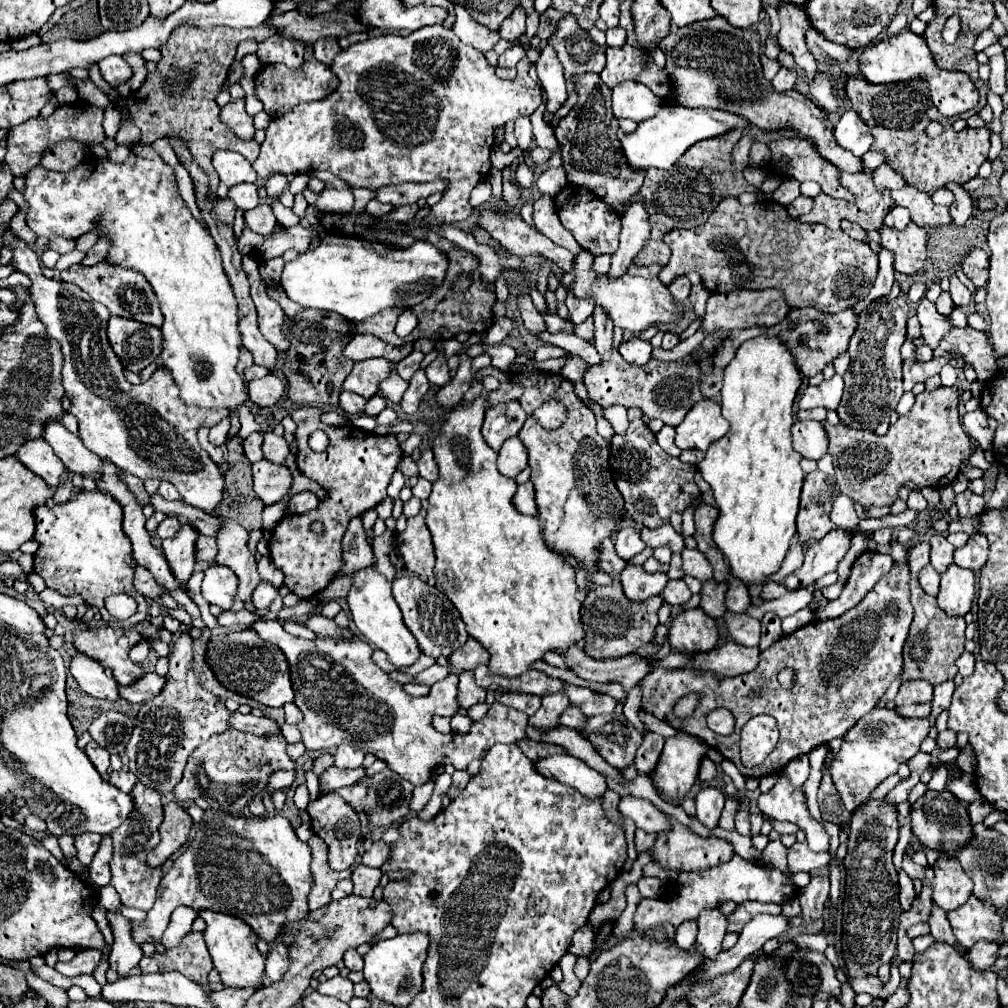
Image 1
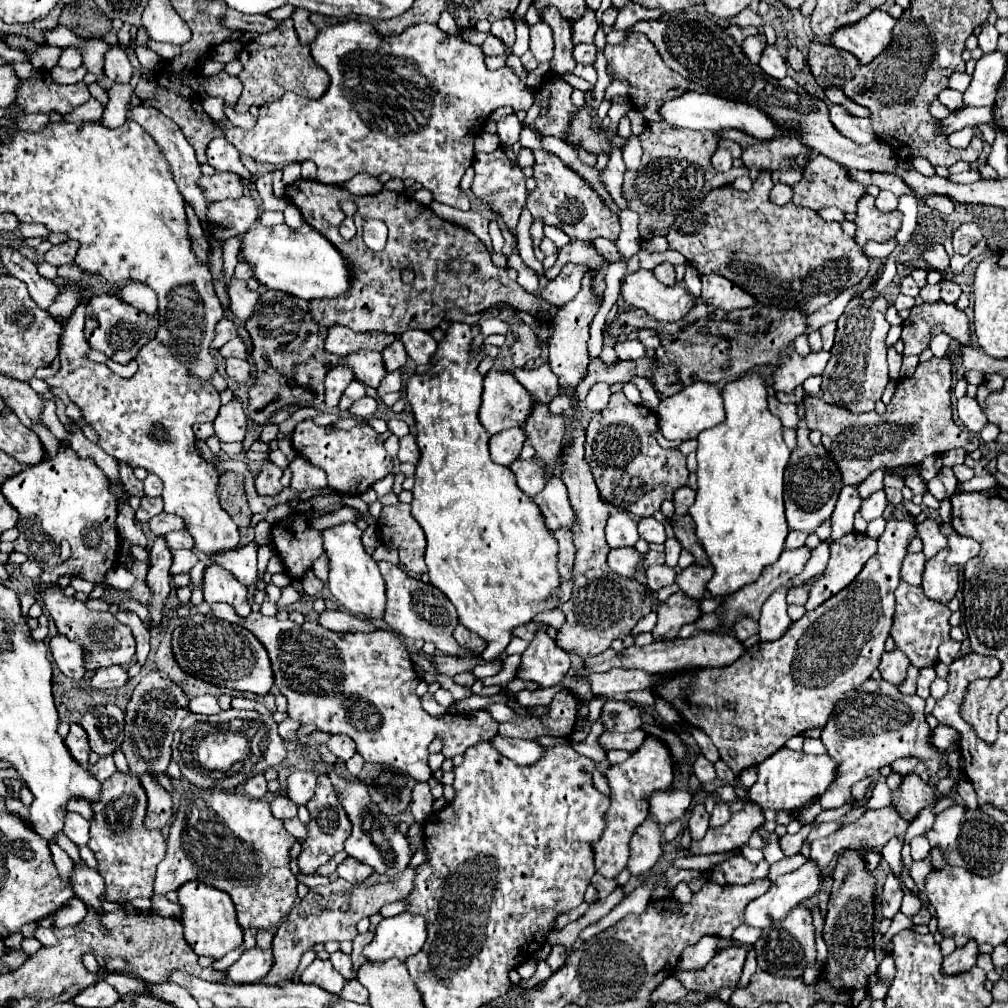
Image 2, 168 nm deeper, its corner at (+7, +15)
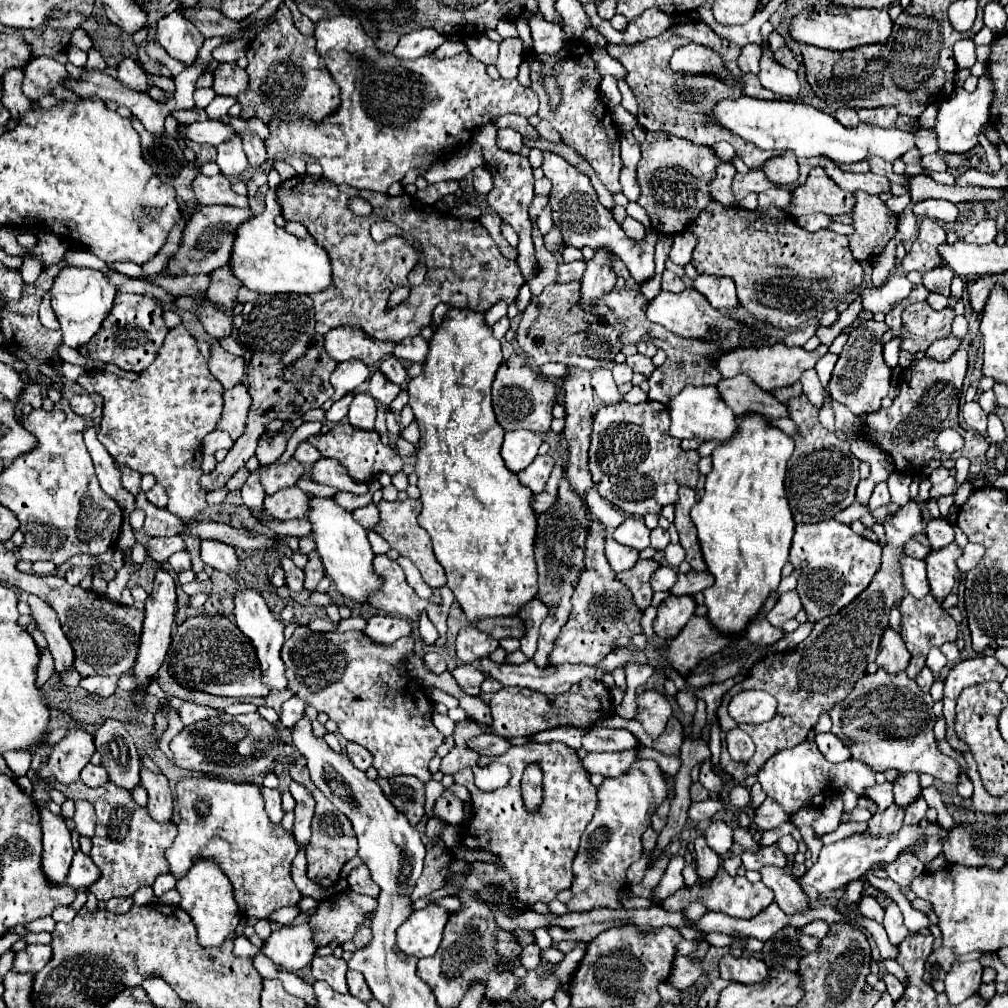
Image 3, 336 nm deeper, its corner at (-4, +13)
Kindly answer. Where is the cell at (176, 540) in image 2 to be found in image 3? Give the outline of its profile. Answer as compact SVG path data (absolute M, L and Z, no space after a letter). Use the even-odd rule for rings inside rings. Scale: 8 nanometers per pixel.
M170 536L170 538L150 538L146 542L146 550L148 550L148 558L152 558L158 564L164 564L170 554L184 550L184 542L180 536Z

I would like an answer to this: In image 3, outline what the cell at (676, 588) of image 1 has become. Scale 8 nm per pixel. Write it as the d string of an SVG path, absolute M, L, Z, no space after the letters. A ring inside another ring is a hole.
M660 566L650 578L652 590L660 590L660 592L668 592L670 586L674 586L674 582L676 582L676 570L670 566Z

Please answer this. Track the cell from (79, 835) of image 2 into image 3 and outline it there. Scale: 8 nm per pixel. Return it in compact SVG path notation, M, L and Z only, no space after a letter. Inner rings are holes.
M76 800L76 812L74 812L74 824L76 824L76 832L80 836L88 836L92 838L94 834L94 826L96 826L96 816L94 816L94 806L86 800Z

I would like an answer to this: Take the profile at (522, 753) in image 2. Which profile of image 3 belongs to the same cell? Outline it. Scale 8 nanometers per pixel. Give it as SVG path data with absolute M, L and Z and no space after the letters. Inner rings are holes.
M486 732L486 734L480 734L472 740L468 740L468 748L474 750L476 754L480 754L480 756L492 758L492 756L504 754L504 750L508 750L510 744L508 744L506 738L500 738L500 736L494 736L494 734Z

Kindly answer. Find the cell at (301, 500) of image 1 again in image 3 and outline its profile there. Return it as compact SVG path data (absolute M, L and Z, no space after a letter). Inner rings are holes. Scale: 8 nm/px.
M320 458L312 468L312 478L318 484L328 484L328 486L334 486L344 492L352 492L352 494L368 492L368 486L364 482L354 482L348 476L348 470L332 458Z

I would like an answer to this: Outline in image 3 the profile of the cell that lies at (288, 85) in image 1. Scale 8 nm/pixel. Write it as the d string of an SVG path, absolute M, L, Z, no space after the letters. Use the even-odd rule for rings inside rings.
M282 4L274 20L258 32L248 44L248 88L236 100L242 104L242 120L260 118L270 124L272 118L278 122L298 122L308 118L320 122L340 106L340 86L330 76L324 60L316 50L314 36L300 34L294 26L290 10Z

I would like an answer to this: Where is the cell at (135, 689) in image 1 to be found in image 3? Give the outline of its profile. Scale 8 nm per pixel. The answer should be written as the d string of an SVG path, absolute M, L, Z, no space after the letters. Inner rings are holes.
M92 676L92 678L82 678L80 686L88 692L94 692L98 696L110 696L116 690L118 678L102 678L102 676Z

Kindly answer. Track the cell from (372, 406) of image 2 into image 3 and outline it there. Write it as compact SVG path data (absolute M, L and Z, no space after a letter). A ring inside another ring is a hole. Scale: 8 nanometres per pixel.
M366 392L354 394L354 400L352 400L350 412L348 412L348 422L362 430L374 430L374 420L376 420L374 398Z

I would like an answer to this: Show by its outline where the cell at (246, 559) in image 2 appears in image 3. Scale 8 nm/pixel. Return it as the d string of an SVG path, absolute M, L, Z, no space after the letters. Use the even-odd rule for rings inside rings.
M202 540L200 558L204 564L212 566L214 570L220 570L226 574L238 572L238 558L230 544L224 544L218 540Z

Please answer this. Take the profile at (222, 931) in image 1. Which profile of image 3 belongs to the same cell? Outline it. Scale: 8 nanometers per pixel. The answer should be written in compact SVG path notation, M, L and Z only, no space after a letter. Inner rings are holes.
M196 858L190 870L176 882L176 890L182 896L180 908L186 910L194 920L198 930L198 940L202 946L220 946L228 934L236 932L240 920L238 906L232 898L232 886L224 876L224 872L220 870L220 866L216 866L216 862Z

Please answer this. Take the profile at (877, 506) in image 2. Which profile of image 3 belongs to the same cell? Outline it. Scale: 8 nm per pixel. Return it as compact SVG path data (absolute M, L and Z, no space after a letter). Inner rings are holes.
M880 482L880 484L876 484L876 488L874 488L872 496L870 496L870 502L868 502L868 508L870 508L870 512L874 512L878 506L882 506L882 504L888 504L888 502L890 502L890 492L888 492L888 486L886 486L886 482Z

